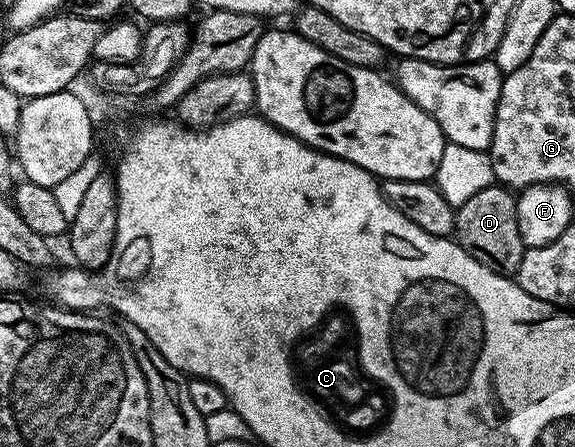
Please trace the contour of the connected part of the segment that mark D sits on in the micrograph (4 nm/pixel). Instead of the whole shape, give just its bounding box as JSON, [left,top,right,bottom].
[454,185,526,276]

